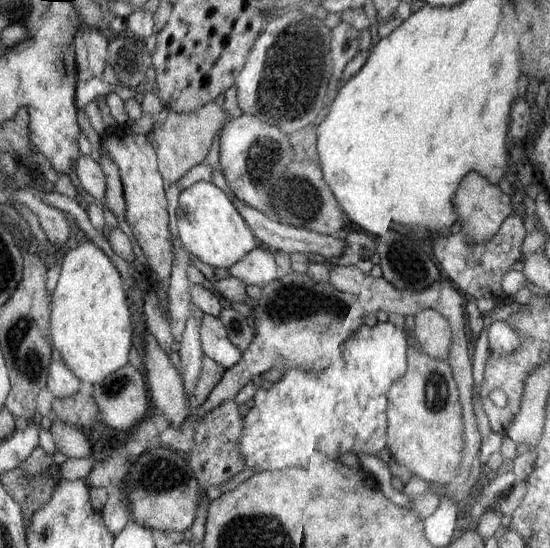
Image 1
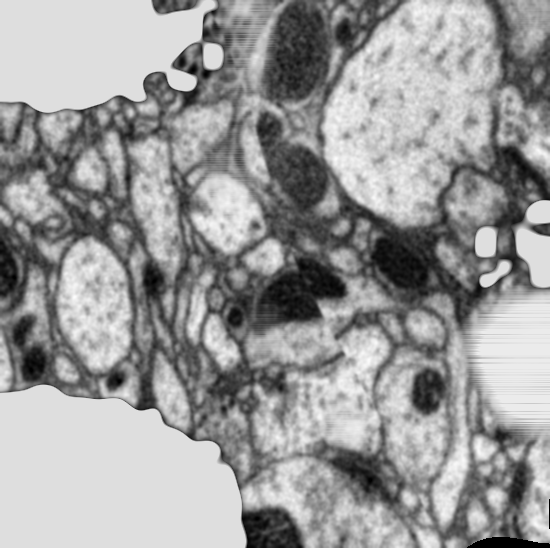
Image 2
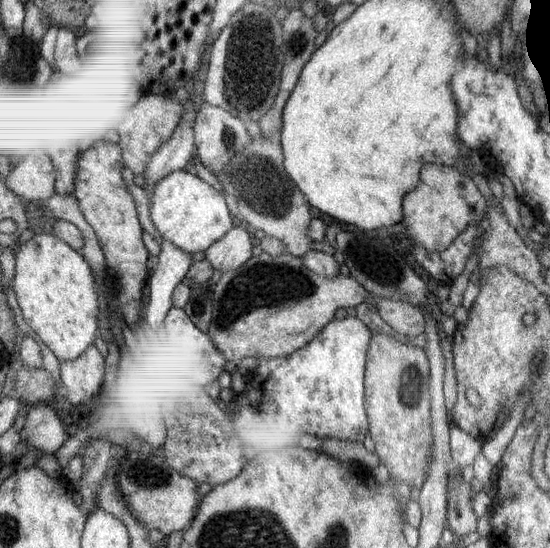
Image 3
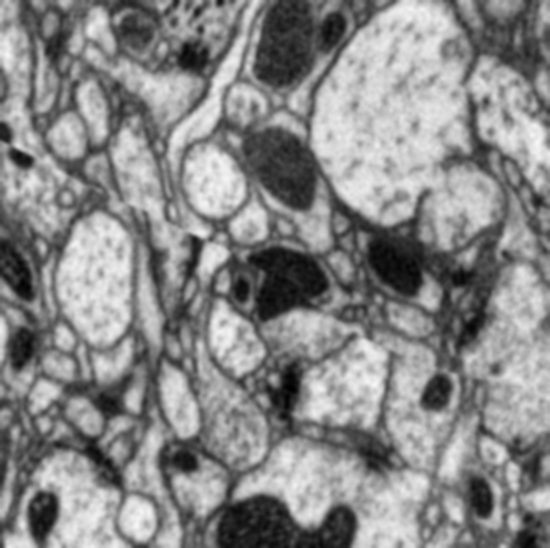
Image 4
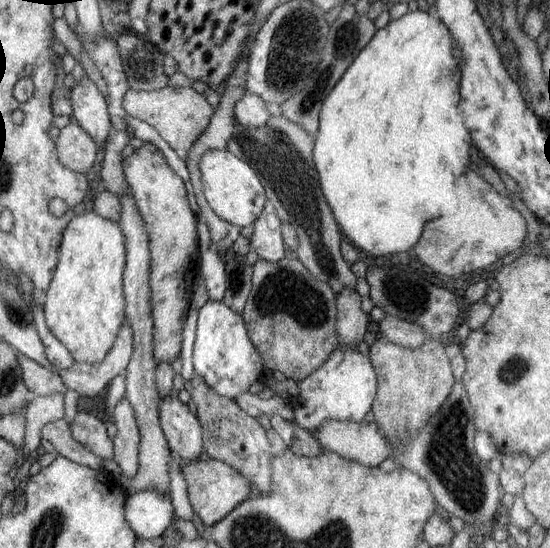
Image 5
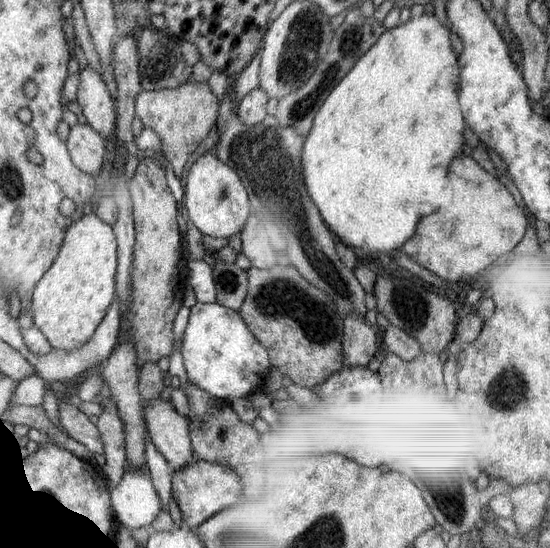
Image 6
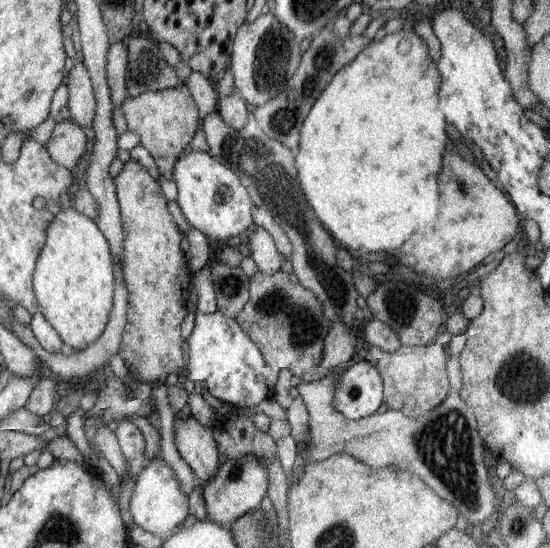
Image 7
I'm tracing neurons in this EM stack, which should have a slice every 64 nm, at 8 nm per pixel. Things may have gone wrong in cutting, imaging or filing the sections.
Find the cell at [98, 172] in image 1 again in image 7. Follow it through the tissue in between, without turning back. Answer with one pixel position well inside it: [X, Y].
[66, 144]

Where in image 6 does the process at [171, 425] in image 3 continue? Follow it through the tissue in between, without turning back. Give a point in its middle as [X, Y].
[217, 435]

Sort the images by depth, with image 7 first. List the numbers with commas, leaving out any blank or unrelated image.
7, 6, 5, 4, 3, 2, 1

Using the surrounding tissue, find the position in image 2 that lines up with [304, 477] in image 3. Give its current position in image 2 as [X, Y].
[312, 481]

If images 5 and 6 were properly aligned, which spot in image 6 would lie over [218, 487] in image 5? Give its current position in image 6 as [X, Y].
[200, 488]

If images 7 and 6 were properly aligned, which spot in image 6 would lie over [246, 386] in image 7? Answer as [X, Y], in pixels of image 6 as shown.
[231, 380]

